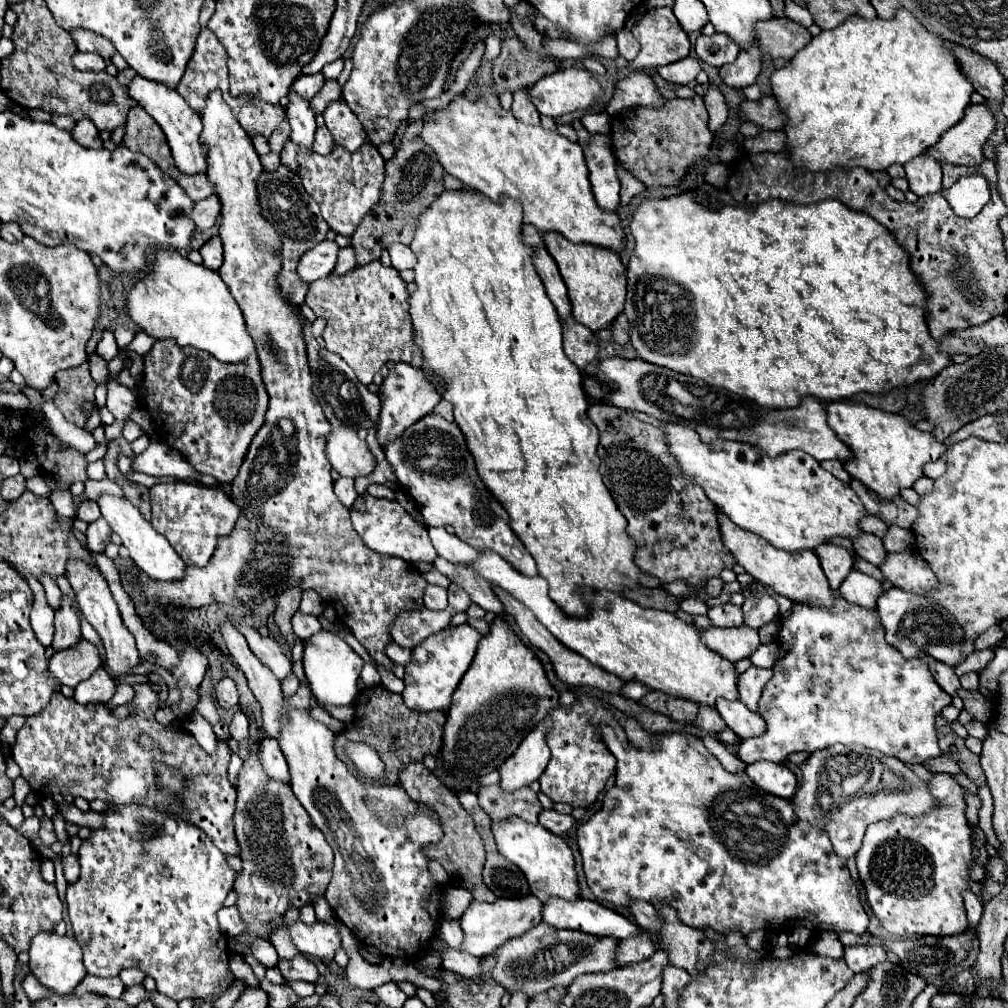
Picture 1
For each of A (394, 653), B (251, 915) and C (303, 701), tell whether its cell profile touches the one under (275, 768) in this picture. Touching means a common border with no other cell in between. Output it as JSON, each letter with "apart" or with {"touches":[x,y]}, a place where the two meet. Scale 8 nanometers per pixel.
{"A":"apart","B":{"touches":[266,774]},"C":"apart"}

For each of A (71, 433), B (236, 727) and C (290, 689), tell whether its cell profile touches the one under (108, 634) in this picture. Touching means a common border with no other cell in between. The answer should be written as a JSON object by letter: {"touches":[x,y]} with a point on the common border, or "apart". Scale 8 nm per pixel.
{"A":"apart","B":"apart","C":"apart"}

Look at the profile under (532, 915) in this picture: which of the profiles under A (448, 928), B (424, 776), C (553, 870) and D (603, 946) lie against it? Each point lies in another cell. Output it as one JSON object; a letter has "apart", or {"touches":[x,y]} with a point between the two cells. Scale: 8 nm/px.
{"A":{"touches":[462,933]},"B":{"touches":[485,901]},"C":{"touches":[536,897]},"D":{"touches":[516,937]}}

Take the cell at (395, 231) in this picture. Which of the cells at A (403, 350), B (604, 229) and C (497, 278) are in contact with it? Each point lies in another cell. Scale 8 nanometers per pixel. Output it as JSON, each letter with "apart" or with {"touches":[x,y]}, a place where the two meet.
{"A":{"touches":[368,263]},"B":{"touches":[430,146]},"C":{"touches":[420,214]}}

